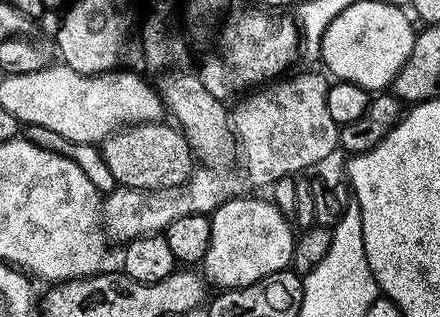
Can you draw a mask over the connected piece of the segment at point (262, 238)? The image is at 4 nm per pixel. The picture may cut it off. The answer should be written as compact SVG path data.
M236 195L210 214L209 251L201 262L201 269L206 280L212 286L219 285L215 287L220 290L249 287L249 283L257 283L288 268L293 259L297 233L288 214L286 217L271 201L247 196Z

